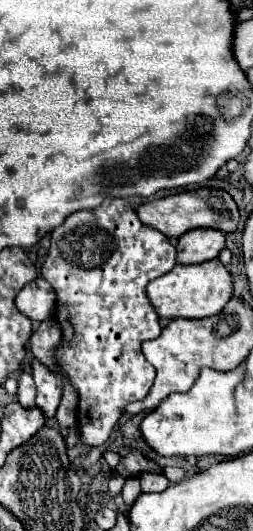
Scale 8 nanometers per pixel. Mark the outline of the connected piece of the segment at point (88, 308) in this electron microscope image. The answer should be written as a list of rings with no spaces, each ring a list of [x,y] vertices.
[[[104,203],[98,205],[96,209],[90,209],[90,211],[74,211],[70,215],[70,219],[66,219],[62,225],[58,225],[54,231],[52,231],[52,239],[50,239],[50,251],[48,251],[48,257],[42,265],[42,277],[54,287],[56,291],[56,319],[60,323],[60,329],[62,329],[62,341],[60,341],[60,347],[56,351],[56,357],[58,357],[58,365],[60,369],[70,377],[72,385],[76,387],[78,391],[78,397],[80,397],[80,403],[78,403],[78,429],[80,429],[80,437],[86,445],[94,447],[94,445],[104,445],[116,425],[116,421],[120,419],[120,415],[124,413],[124,407],[132,401],[142,401],[152,383],[154,383],[154,377],[156,377],[156,369],[146,361],[146,357],[142,355],[142,343],[144,341],[150,341],[150,339],[156,339],[160,335],[160,317],[154,313],[154,307],[150,305],[148,297],[146,297],[146,285],[168,273],[174,265],[176,265],[176,247],[168,241],[166,235],[162,235],[160,231],[156,231],[154,227],[150,225],[144,225],[138,215],[132,211],[132,209],[126,209],[126,211],[120,211],[120,213],[114,213],[112,217],[104,213]]]

